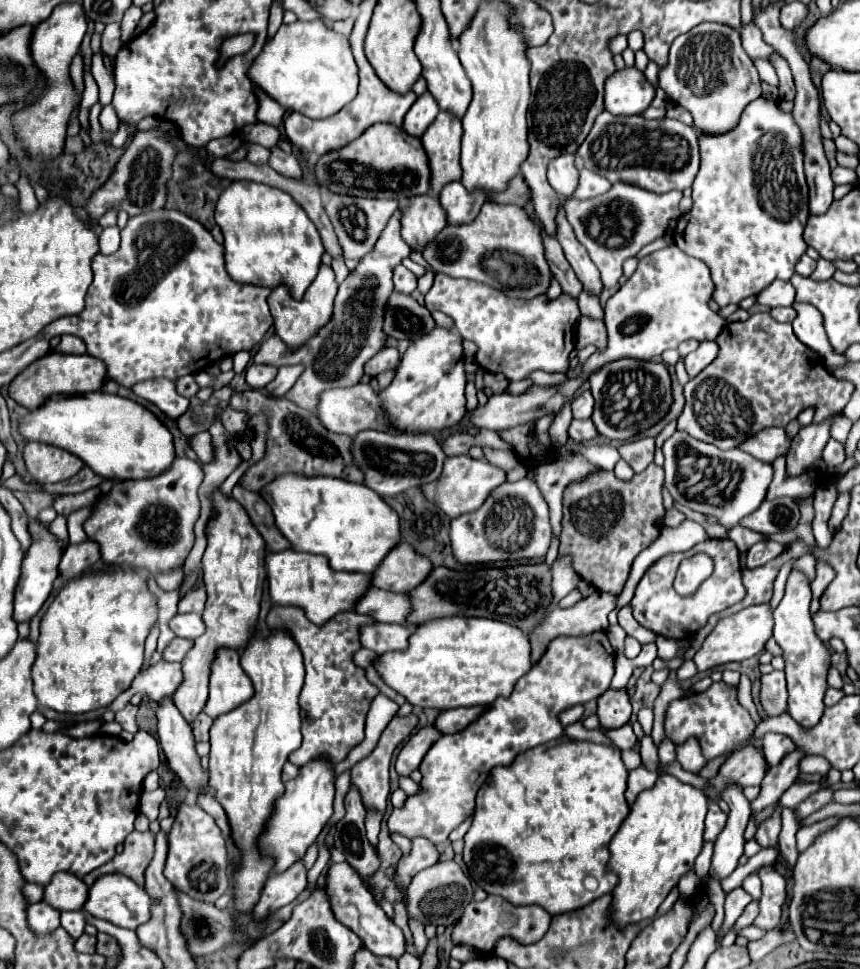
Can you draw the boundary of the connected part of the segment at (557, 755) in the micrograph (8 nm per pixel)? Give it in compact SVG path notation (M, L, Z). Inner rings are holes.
M561 736L559 740L551 742L551 744L541 744L537 748L531 748L523 754L519 754L511 766L497 766L491 770L491 774L487 776L487 780L481 784L479 792L477 792L477 808L475 808L475 816L471 822L469 832L465 834L465 850L463 850L463 862L469 868L471 878L487 892L487 894L497 894L503 896L505 900L509 900L515 906L527 906L527 904L537 904L541 908L545 908L549 914L563 914L567 910L577 910L581 906L587 906L591 900L609 894L615 884L617 884L617 876L613 872L607 870L607 862L609 862L609 842L615 836L615 832L619 830L621 822L625 820L625 816L629 814L629 806L625 802L625 788L627 788L627 768L621 760L621 750L615 746L607 746L607 744L597 744L597 742L587 742L587 740L573 740L569 736ZM583 876L595 876L599 886L597 890L587 890L583 886Z

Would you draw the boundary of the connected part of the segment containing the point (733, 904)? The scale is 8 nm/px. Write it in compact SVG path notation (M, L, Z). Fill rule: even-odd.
M735 888L735 890L731 890L731 892L727 894L727 900L725 900L725 920L723 920L721 928L719 928L717 944L721 944L721 942L723 942L725 934L733 928L735 920L743 914L745 906L747 906L751 900L753 900L753 898L751 898L743 888Z

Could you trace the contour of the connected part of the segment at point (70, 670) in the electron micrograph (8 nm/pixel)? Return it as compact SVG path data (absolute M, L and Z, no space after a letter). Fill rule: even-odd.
M139 570L85 574L69 582L53 600L41 620L33 686L39 704L55 712L85 714L109 706L125 692L143 666L143 646L151 624L157 620L157 600L147 592L147 574Z

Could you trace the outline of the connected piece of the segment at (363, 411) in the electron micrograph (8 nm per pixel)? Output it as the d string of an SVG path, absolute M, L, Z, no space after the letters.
M357 384L351 388L333 388L333 390L325 390L319 396L319 408L317 408L317 418L321 420L321 424L335 434L345 434L345 436L357 436L357 432L361 430L381 430L381 432L391 432L389 428L383 428L383 420L379 420L379 398L373 392L373 388L369 384Z

